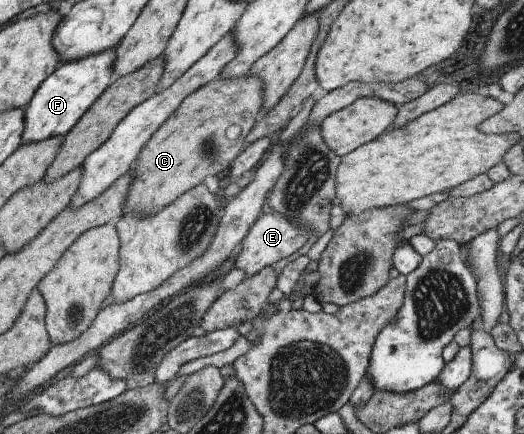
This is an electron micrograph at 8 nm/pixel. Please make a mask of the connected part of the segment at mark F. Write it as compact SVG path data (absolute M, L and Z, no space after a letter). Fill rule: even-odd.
M115 48L101 51L97 55L89 55L85 59L62 63L41 83L31 101L25 107L25 129L21 145L45 141L50 137L65 136L73 126L87 113L95 100L105 91L106 87L113 85L116 80L113 75L115 63Z

